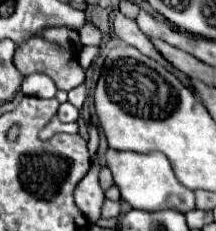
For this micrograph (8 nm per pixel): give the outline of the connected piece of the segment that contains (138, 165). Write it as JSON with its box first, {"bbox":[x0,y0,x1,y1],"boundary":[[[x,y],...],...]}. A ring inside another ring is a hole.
{"bbox":[105,148,195,212],"boundary":[[[109,148],[105,154],[105,164],[113,174],[113,182],[121,192],[121,198],[129,202],[133,208],[139,210],[165,210],[174,209],[179,212],[189,212],[195,208],[195,196],[189,188],[185,188],[173,174],[169,160],[161,152],[119,152]]]}

